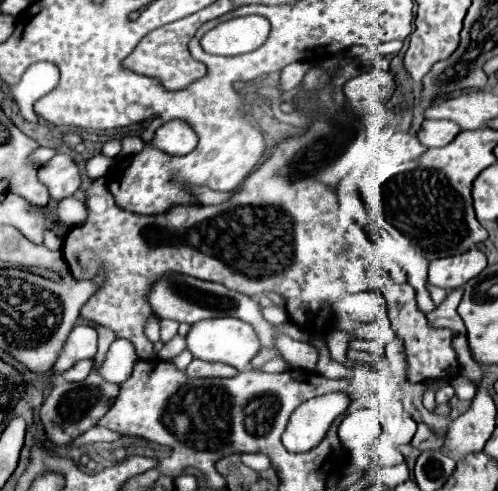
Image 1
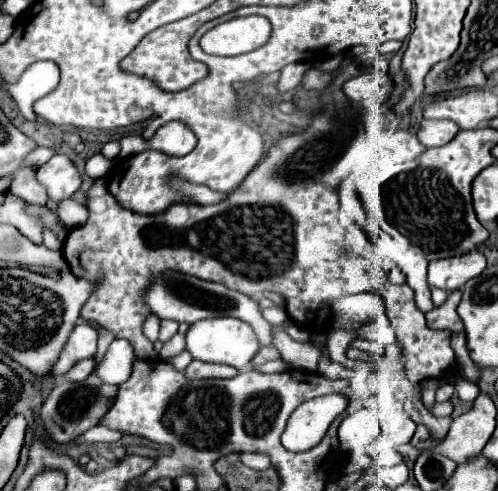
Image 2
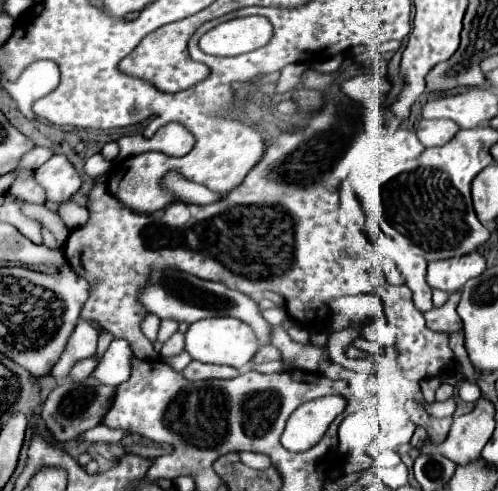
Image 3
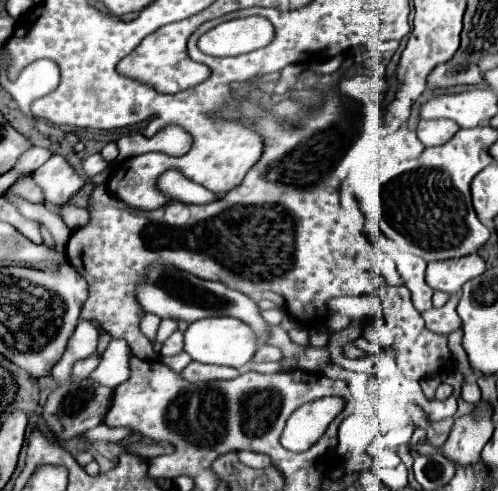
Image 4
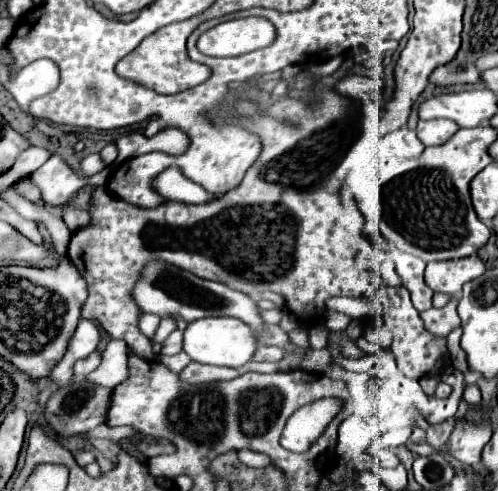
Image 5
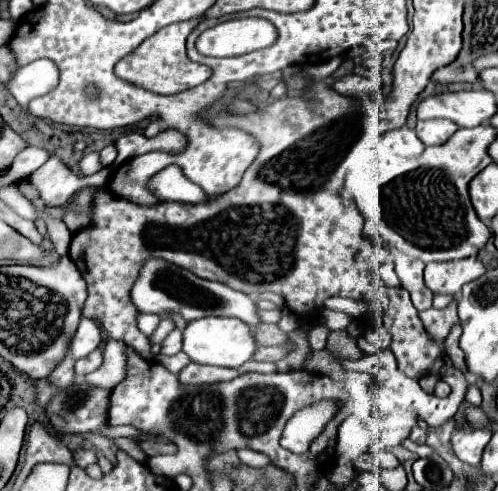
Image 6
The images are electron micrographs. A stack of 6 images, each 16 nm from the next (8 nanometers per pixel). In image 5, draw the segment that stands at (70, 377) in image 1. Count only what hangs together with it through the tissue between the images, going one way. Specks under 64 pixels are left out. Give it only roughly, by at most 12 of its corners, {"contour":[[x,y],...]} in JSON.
{"contour":[[96,350],[74,364],[74,376],[88,376],[102,362]]}

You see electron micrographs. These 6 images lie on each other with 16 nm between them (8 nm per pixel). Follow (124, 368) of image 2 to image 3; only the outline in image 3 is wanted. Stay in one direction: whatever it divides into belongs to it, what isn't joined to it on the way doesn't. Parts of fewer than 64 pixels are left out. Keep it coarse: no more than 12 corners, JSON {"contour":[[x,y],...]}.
{"contour":[[114,339],[100,360],[96,380],[118,386],[130,378],[134,354]]}

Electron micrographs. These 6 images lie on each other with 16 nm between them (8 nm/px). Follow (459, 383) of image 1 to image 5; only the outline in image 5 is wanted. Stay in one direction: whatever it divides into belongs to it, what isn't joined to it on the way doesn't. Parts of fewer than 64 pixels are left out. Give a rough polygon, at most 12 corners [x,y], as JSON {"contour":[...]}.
{"contour":[[468,384],[463,399],[479,406],[482,396],[479,387]]}

